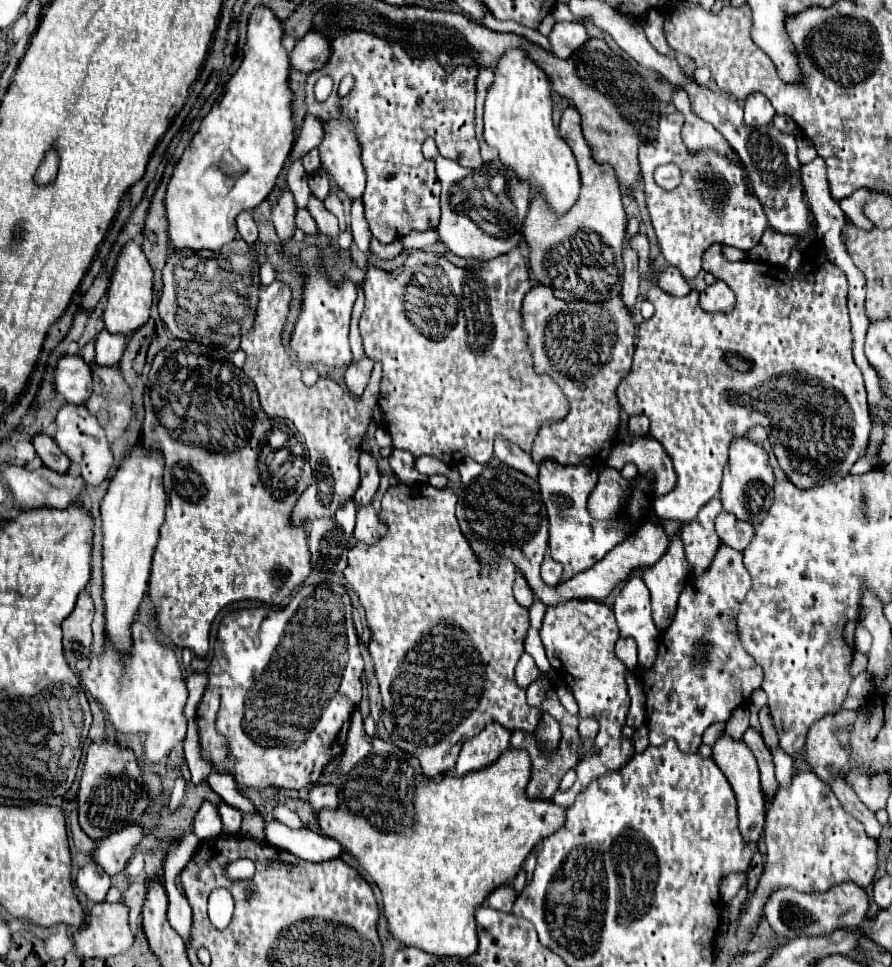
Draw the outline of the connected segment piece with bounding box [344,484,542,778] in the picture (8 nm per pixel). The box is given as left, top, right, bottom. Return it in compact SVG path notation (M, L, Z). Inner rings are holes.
M390 486L380 510L380 518L388 524L386 536L372 546L354 544L344 570L366 610L372 632L368 650L384 700L384 726L400 750L420 760L428 778L448 774L456 766L462 744L484 730L488 722L498 722L506 730L534 732L542 718L542 712L526 702L526 688L520 688L514 676L530 628L528 608L520 606L512 594L516 566L506 558L500 558L498 566L478 562L454 516L457 501L450 488Z

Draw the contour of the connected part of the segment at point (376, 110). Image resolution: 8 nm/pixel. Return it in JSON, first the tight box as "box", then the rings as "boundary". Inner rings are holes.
{"box":[308,32,482,244],"boundary":[[[352,32],[336,38],[324,70],[316,70],[308,76],[308,114],[320,120],[344,116],[356,122],[362,162],[368,174],[362,196],[364,216],[372,238],[378,242],[390,244],[414,230],[436,230],[440,222],[440,180],[434,170],[434,160],[422,154],[426,138],[432,136],[440,156],[456,160],[460,166],[482,166],[474,132],[476,76],[476,66],[456,66],[456,70],[446,72],[436,58],[408,54],[404,46],[368,32]],[[324,74],[334,80],[334,88],[324,102],[318,102],[314,84]],[[344,74],[354,76],[354,88],[346,98],[338,98],[336,90]]]}

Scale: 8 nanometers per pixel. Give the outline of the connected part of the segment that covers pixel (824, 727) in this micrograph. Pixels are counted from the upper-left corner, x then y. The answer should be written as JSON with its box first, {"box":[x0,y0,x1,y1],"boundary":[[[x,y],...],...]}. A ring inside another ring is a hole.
{"box":[802,710,856,780],"boundary":[[[852,710],[826,714],[818,722],[814,722],[814,726],[808,730],[802,758],[816,776],[830,780],[848,760],[850,752],[838,744],[836,730],[848,726],[848,722],[852,722],[854,718],[856,714]]]}

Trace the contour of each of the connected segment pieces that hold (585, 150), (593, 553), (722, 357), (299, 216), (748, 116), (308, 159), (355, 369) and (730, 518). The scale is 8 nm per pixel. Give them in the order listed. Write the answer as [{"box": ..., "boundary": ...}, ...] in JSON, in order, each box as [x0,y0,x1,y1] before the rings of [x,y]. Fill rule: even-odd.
[{"box":[522,106,626,302],"boundary":[[[574,106],[564,110],[558,130],[576,156],[582,188],[580,198],[564,216],[552,214],[544,198],[534,194],[522,226],[522,236],[530,248],[530,270],[540,284],[550,286],[554,296],[566,302],[612,300],[620,296],[622,290],[622,246],[626,240],[626,214],[622,208],[620,184],[612,166],[594,162],[592,150],[582,136],[580,114]]]},{"box":[538,458,632,582],"boundary":[[[548,458],[548,460],[544,460],[542,464],[540,464],[540,476],[538,476],[538,482],[540,482],[540,490],[542,490],[542,500],[544,500],[544,504],[546,504],[546,510],[548,510],[548,518],[550,518],[550,542],[548,542],[548,546],[550,546],[550,556],[556,560],[556,562],[560,562],[562,566],[564,566],[564,578],[562,578],[562,582],[566,580],[566,578],[572,578],[574,574],[578,574],[578,572],[584,572],[584,570],[588,570],[590,566],[594,566],[596,562],[600,562],[616,544],[620,544],[622,540],[626,540],[630,534],[632,534],[632,528],[626,524],[626,522],[622,522],[620,518],[614,518],[614,520],[606,520],[606,522],[600,522],[600,520],[594,520],[592,516],[590,516],[590,512],[588,512],[588,508],[586,508],[586,504],[588,504],[588,496],[590,496],[590,492],[594,490],[594,486],[596,486],[596,482],[598,482],[598,472],[594,470],[594,468],[588,468],[588,466],[562,466],[562,464],[558,464],[556,460],[552,460],[552,458]]]},{"box":[618,244,872,522],"boundary":[[[713,244],[708,248],[708,252],[704,254],[704,270],[714,274],[718,280],[726,282],[736,297],[736,306],[730,314],[724,312],[706,312],[700,308],[698,304],[698,291],[692,290],[688,296],[678,298],[672,296],[668,292],[664,292],[658,286],[650,286],[648,290],[648,300],[654,304],[656,312],[650,320],[642,322],[642,326],[638,326],[638,344],[636,344],[636,354],[634,354],[634,364],[632,370],[628,372],[628,376],[624,378],[624,382],[620,382],[618,386],[618,400],[622,404],[622,410],[628,416],[636,416],[636,414],[644,414],[650,418],[650,436],[654,436],[670,454],[672,462],[674,462],[674,470],[678,474],[678,482],[674,486],[672,492],[668,492],[666,496],[658,496],[654,500],[654,514],[660,520],[682,520],[692,522],[698,514],[698,510],[712,500],[712,496],[720,490],[720,482],[722,482],[722,470],[728,462],[728,446],[732,442],[734,436],[742,436],[744,430],[762,424],[764,428],[778,428],[778,436],[774,436],[774,450],[780,452],[778,454],[778,464],[784,470],[784,474],[788,476],[788,480],[792,484],[796,484],[798,488],[810,488],[816,484],[822,484],[826,480],[840,480],[840,476],[846,476],[852,468],[852,464],[864,456],[866,444],[868,444],[868,434],[872,428],[872,420],[868,416],[868,404],[866,404],[866,388],[864,388],[864,378],[860,368],[854,362],[854,354],[852,354],[852,330],[850,330],[850,316],[848,316],[848,280],[846,274],[836,268],[834,264],[830,264],[826,260],[826,256],[822,254],[822,244],[816,244],[814,250],[816,252],[808,252],[806,260],[804,260],[804,272],[798,272],[800,276],[790,276],[785,269],[777,271],[777,275],[772,274],[767,268],[762,268],[760,264],[752,264],[752,262],[728,262],[722,256],[723,244]],[[786,374],[800,374],[800,376],[808,376],[808,388],[804,386],[804,396],[800,390],[800,398],[790,398],[798,396],[790,390],[786,390],[786,382],[782,378],[786,378]]]},{"box":[296,208,318,234],"boundary":[[[300,208],[300,210],[296,210],[296,226],[304,232],[304,234],[316,234],[318,232],[318,228],[316,228],[316,222],[314,222],[314,218],[310,216],[310,212],[306,210],[306,208]]]},{"box":[744,94,774,124],"boundary":[[[752,94],[746,98],[744,106],[744,122],[746,124],[770,124],[774,118],[774,108],[772,104],[762,96],[762,94]]]},{"box":[302,150,320,174],"boundary":[[[310,150],[304,158],[302,158],[302,166],[308,174],[314,174],[320,170],[320,156],[318,156],[318,150]]]},{"box":[346,358,374,396],"boundary":[[[362,358],[362,360],[354,360],[352,366],[346,368],[346,386],[348,390],[354,394],[354,396],[360,396],[370,380],[370,374],[372,374],[372,366],[374,362],[368,360],[368,358]]]},{"box":[716,512,754,552],"boundary":[[[722,512],[716,518],[716,534],[722,544],[732,546],[738,552],[744,552],[748,548],[748,542],[752,542],[754,526],[748,522],[740,522],[734,514]]]}]

